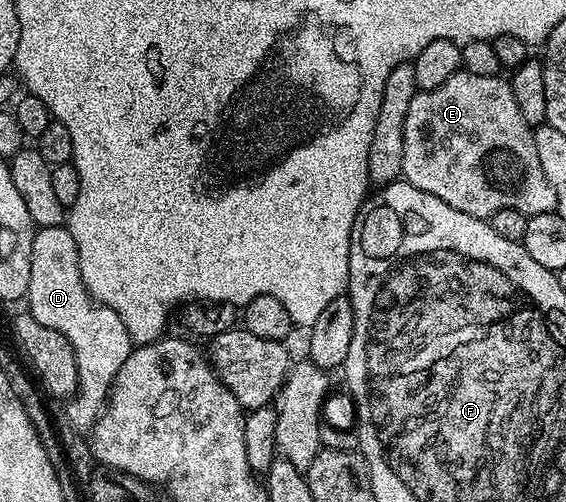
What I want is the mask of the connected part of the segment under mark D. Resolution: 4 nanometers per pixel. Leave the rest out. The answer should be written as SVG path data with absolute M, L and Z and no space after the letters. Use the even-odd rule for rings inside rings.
M69 226L40 227L32 241L32 277L28 277L28 289L24 296L30 302L28 314L40 325L56 329L72 345L78 365L78 389L65 404L66 419L74 427L93 428L103 407L108 402L108 392L114 378L120 373L124 361L128 361L132 340L124 321L108 305L90 296L80 275L76 241Z

